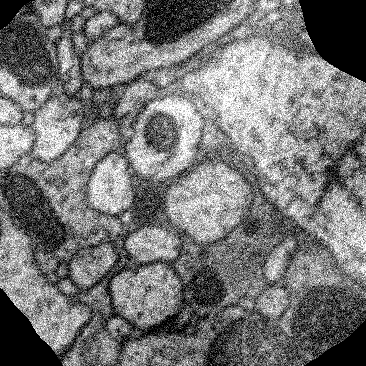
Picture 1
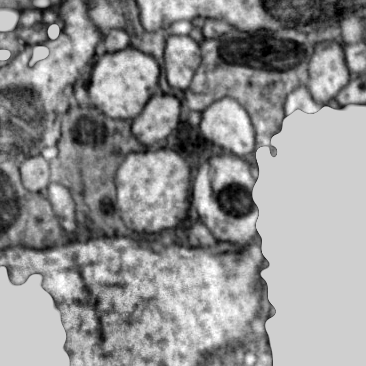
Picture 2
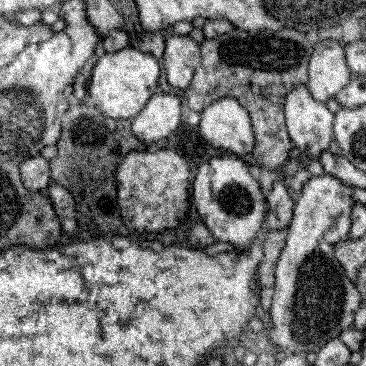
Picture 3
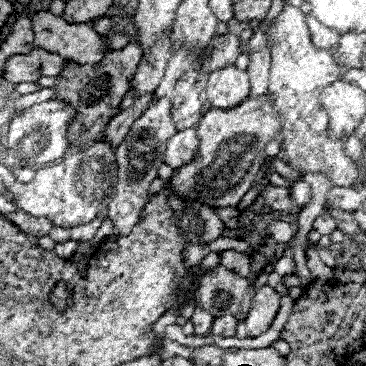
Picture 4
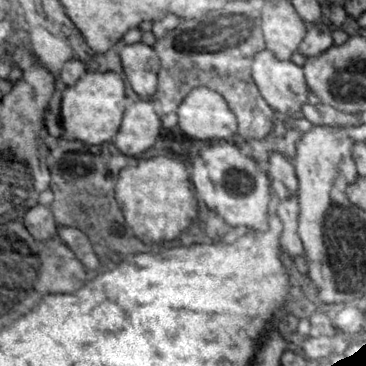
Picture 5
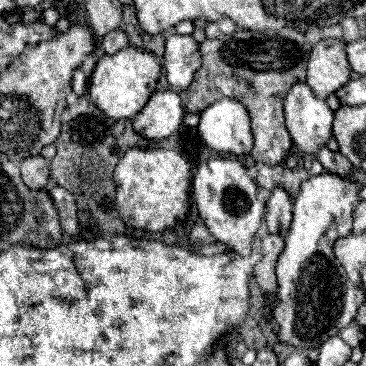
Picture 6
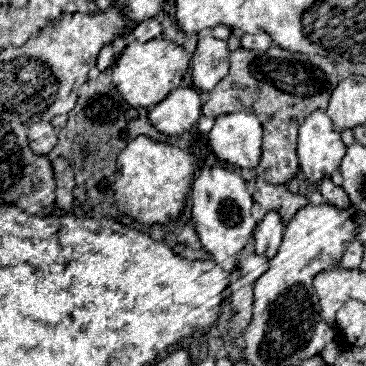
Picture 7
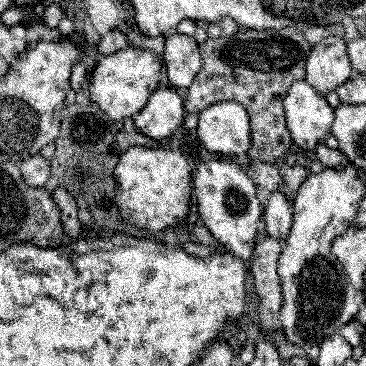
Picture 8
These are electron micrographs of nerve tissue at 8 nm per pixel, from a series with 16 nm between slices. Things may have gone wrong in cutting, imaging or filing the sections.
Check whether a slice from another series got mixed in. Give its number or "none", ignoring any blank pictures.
4

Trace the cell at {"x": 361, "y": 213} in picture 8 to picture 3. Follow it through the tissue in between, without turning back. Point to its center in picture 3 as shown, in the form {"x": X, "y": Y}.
{"x": 361, "y": 218}

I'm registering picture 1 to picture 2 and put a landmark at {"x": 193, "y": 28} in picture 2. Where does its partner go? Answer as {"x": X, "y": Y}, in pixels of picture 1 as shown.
{"x": 59, "y": 277}

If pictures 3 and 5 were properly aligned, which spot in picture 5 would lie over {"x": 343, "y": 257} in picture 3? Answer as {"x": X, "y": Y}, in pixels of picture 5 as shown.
{"x": 358, "y": 200}

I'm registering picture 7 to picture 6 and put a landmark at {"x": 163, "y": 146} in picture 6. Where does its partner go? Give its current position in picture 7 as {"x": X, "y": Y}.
{"x": 172, "y": 142}

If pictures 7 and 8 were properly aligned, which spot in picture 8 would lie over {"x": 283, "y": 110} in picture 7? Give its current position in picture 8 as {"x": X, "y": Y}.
{"x": 264, "y": 89}

